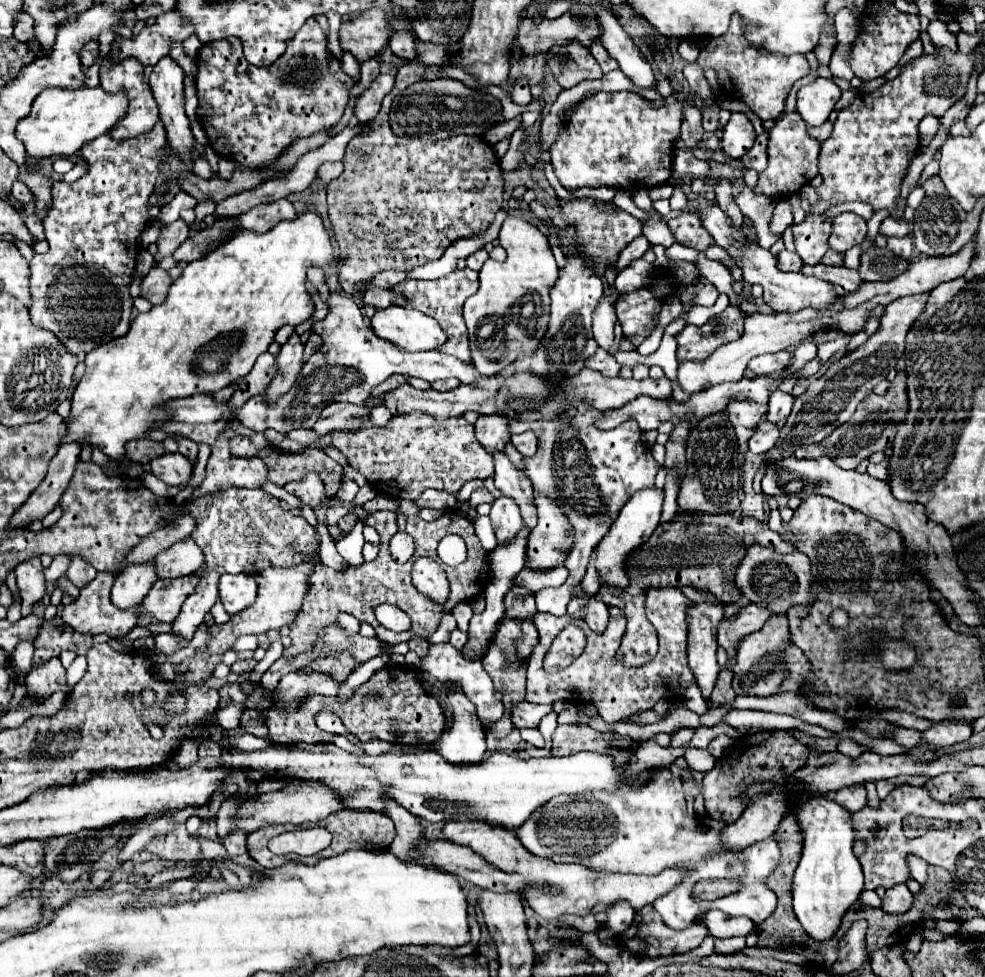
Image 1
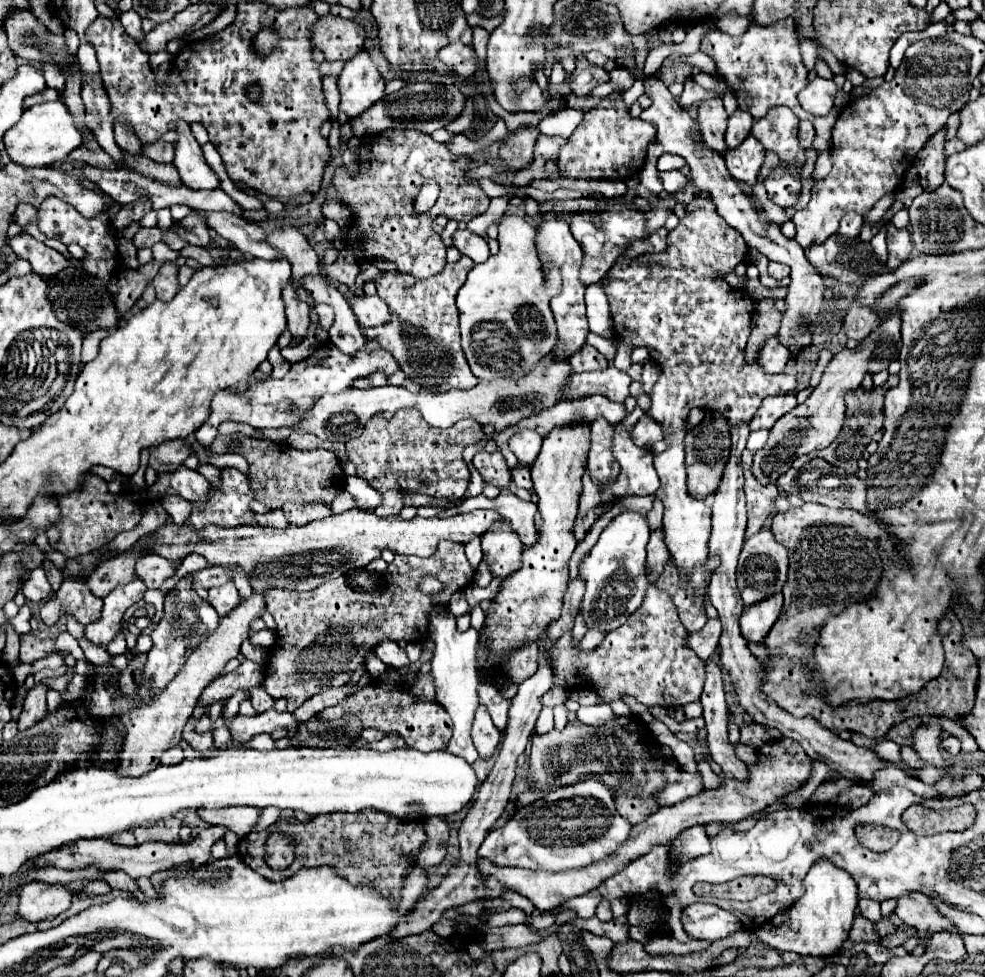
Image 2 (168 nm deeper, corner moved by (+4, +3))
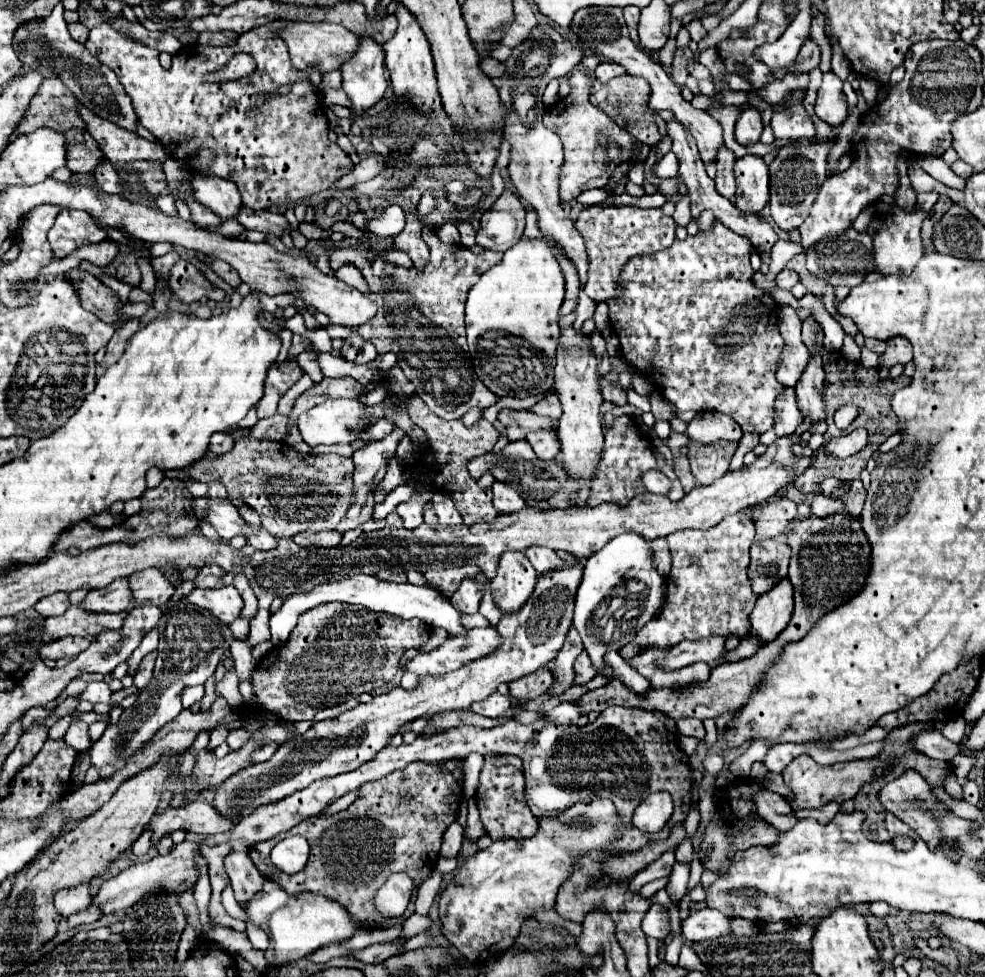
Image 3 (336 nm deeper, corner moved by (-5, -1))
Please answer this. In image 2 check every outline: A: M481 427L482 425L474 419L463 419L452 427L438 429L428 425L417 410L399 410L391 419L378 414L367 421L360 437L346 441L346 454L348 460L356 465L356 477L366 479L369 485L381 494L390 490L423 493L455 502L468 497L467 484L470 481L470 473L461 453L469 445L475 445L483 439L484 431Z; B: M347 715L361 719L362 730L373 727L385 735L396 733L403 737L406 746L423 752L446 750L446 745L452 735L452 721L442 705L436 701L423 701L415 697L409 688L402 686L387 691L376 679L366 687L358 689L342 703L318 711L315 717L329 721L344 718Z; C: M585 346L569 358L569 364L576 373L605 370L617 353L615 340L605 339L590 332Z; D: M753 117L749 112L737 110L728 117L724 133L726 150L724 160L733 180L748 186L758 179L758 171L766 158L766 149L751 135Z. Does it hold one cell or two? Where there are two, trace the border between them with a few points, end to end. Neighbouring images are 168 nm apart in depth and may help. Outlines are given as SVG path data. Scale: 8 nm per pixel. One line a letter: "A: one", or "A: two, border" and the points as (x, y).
A: one
B: one
C: two, border (586, 344), (591, 344), (608, 362)
D: two, border (750, 134), (734, 148), (727, 149)

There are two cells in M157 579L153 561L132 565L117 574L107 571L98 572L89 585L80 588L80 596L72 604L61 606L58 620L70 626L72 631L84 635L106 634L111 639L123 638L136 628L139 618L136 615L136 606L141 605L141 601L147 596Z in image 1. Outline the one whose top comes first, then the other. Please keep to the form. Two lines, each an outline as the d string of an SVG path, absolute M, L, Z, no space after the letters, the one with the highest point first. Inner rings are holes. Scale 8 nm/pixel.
M153 561L117 573L110 592L112 604L119 610L140 606L157 579Z
M98 572L96 578L89 585L80 588L80 596L72 604L61 606L58 617L59 622L70 626L72 631L84 635L106 634L111 639L123 638L128 632L136 628L136 622L139 618L136 615L137 608L119 610L111 602L110 592L115 577L116 574L111 572Z

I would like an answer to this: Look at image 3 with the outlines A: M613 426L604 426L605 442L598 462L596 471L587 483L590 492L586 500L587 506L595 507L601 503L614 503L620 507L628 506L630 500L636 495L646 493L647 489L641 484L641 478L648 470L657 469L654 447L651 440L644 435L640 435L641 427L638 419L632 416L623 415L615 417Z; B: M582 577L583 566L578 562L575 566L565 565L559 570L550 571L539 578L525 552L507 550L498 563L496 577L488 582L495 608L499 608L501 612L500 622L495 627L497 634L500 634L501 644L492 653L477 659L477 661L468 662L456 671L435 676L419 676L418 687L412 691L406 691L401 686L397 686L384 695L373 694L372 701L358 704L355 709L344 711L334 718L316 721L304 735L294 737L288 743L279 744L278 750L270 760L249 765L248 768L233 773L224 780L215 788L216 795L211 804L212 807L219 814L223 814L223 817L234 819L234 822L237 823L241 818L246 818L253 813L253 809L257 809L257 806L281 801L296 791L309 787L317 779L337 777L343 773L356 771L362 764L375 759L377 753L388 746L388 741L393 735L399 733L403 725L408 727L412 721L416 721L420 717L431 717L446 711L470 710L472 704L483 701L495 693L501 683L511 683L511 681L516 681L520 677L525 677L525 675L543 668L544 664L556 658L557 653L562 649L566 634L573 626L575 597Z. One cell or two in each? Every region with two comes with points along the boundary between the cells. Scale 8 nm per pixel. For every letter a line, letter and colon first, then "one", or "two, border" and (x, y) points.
A: one
B: two, border (538, 577), (531, 594), (524, 604), (513, 612), (501, 614)

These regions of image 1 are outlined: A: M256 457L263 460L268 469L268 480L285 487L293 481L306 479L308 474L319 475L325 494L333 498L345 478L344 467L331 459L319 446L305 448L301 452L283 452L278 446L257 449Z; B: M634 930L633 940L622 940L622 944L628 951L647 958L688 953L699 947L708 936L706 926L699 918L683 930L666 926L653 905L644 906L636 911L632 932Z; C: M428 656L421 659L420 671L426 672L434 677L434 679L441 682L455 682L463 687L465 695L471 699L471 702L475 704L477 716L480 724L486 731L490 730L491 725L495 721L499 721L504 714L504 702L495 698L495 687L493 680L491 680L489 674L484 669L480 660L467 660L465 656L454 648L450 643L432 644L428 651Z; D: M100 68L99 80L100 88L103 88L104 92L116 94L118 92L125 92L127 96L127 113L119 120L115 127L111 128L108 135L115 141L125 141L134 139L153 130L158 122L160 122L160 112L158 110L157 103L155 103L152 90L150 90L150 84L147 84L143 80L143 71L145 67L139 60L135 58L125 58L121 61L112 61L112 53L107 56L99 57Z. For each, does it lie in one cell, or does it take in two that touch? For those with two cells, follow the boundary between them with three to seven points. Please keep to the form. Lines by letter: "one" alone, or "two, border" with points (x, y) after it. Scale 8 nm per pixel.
A: one
B: one
C: one
D: one

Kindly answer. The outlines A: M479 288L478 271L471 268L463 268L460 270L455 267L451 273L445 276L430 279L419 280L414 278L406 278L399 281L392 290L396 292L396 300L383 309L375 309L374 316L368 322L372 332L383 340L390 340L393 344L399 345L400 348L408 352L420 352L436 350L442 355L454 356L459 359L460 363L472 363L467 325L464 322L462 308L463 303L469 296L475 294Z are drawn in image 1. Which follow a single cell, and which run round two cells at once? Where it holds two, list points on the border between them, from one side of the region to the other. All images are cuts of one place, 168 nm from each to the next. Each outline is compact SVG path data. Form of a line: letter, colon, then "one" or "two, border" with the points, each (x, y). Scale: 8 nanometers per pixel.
A: two, border (393, 302), (402, 307), (422, 311), (438, 324), (446, 336), (438, 349)

